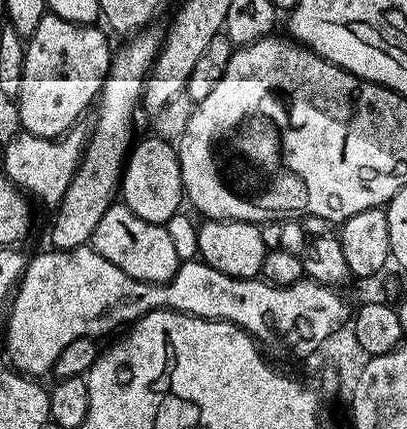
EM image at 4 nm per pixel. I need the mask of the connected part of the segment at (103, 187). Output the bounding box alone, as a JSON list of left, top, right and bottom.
[49,31,159,249]

